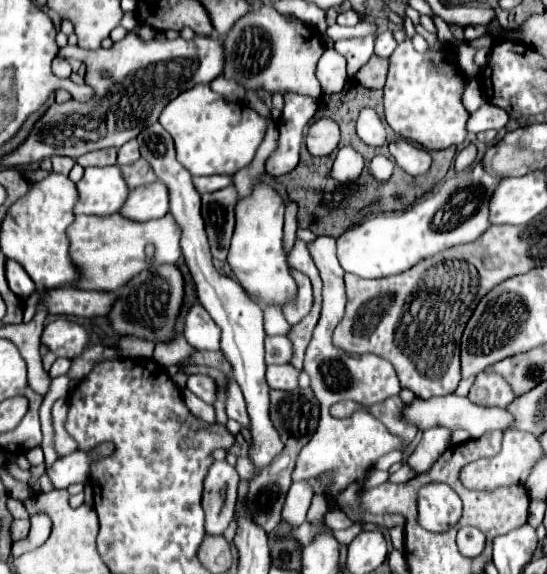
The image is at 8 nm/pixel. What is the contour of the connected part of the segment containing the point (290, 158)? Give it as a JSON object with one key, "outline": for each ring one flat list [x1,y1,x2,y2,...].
{"outline":[[288,93,284,101,286,103,282,109,282,117,278,119,278,145,274,153,266,159,266,171,274,177,290,173,298,165,304,129,318,109,318,101,306,95]]}

